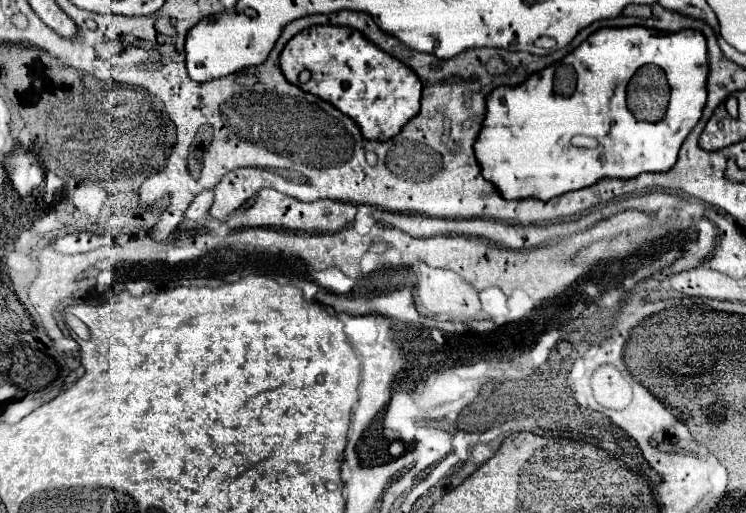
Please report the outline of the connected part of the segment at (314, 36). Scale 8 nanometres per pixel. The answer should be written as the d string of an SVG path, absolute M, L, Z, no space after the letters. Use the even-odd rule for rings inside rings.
M311 26L301 34L295 34L281 52L281 70L291 84L299 84L305 92L311 92L323 100L329 100L337 110L347 114L357 122L363 136L369 140L389 140L419 112L419 98L421 98L421 80L419 76L409 70L403 62L389 56L373 42L369 42L357 30L349 30L347 26ZM303 70L311 72L309 82L299 82L299 74Z

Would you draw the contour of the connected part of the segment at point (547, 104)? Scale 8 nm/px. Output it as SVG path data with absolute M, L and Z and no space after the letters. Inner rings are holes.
M643 26L629 28L601 28L593 32L581 46L577 46L571 54L565 56L565 64L575 66L577 72L577 90L569 96L557 96L553 90L553 72L549 66L537 74L531 74L521 86L497 86L487 98L487 112L481 134L475 142L475 158L481 166L481 176L499 190L499 194L507 200L521 198L537 198L549 202L561 194L581 190L593 186L603 178L633 178L637 170L629 170L633 166L633 158L637 158L637 150L645 150L653 138L661 142L661 150L669 150L669 154L679 154L683 138L693 130L693 78L707 78L707 44L703 34L697 30L681 30L681 32L655 32ZM645 64L657 64L665 70L671 100L665 112L665 118L659 122L639 122L625 104L625 86L635 74L637 68ZM575 136L589 136L597 140L595 148L575 146L571 140Z

